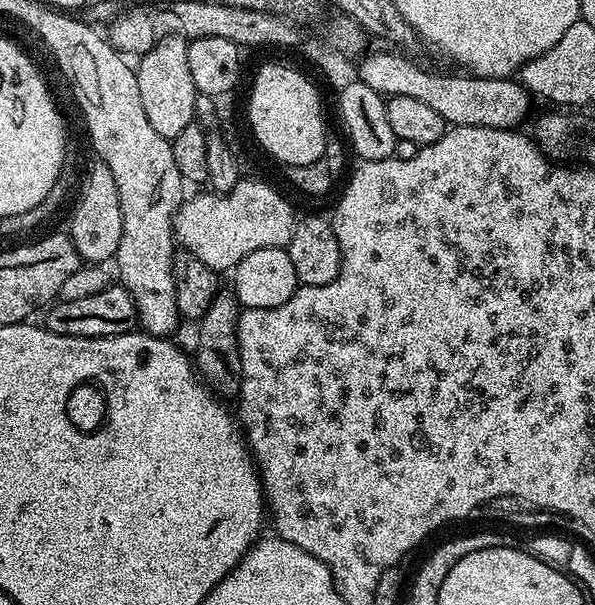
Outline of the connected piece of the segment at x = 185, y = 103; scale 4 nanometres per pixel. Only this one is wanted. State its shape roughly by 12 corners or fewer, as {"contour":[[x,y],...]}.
{"contour":[[181,35],[136,64],[139,98],[159,137],[195,122],[199,93]]}

